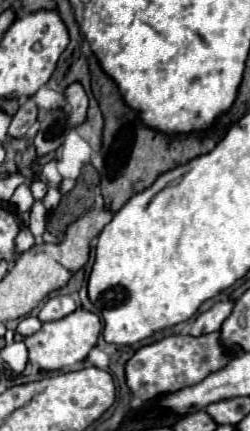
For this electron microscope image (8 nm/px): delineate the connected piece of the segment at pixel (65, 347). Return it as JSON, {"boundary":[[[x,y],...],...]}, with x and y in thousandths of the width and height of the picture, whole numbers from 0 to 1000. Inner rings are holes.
{"boundary":[[[308,715],[276,733],[212,747],[180,747],[156,770],[124,775],[100,784],[108,812],[116,812],[116,840],[148,845],[180,863],[220,863],[220,858],[268,858],[308,840],[332,840],[364,807],[380,803],[388,784],[404,775],[404,740],[372,724],[348,724],[332,715]]]}

